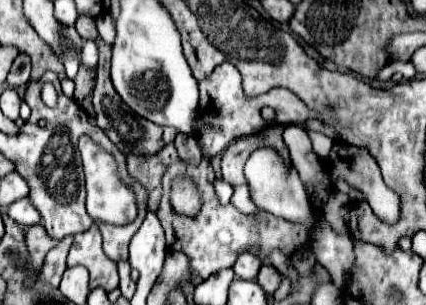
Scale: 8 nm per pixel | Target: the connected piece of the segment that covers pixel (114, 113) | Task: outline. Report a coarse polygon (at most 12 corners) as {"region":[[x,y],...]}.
{"region":[[94,18],[76,30],[98,44],[92,102],[96,124],[122,154],[148,156],[176,138],[174,128],[132,112],[110,82],[110,46]]}

